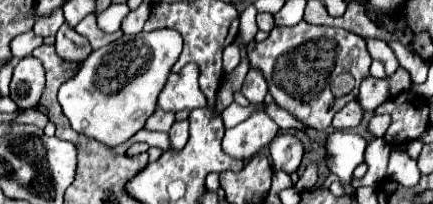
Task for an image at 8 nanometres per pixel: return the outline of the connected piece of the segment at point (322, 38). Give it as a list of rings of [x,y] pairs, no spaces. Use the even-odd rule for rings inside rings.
[[[305,20],[291,28],[275,26],[263,42],[247,48],[247,58],[249,68],[263,74],[273,100],[297,120],[315,130],[327,130],[333,116],[349,100],[357,98],[359,82],[369,74],[371,64],[365,40],[361,40],[357,34],[351,34],[343,28],[315,26]],[[341,72],[349,72],[355,78],[355,88],[347,96],[335,98],[331,94],[331,80]]]

